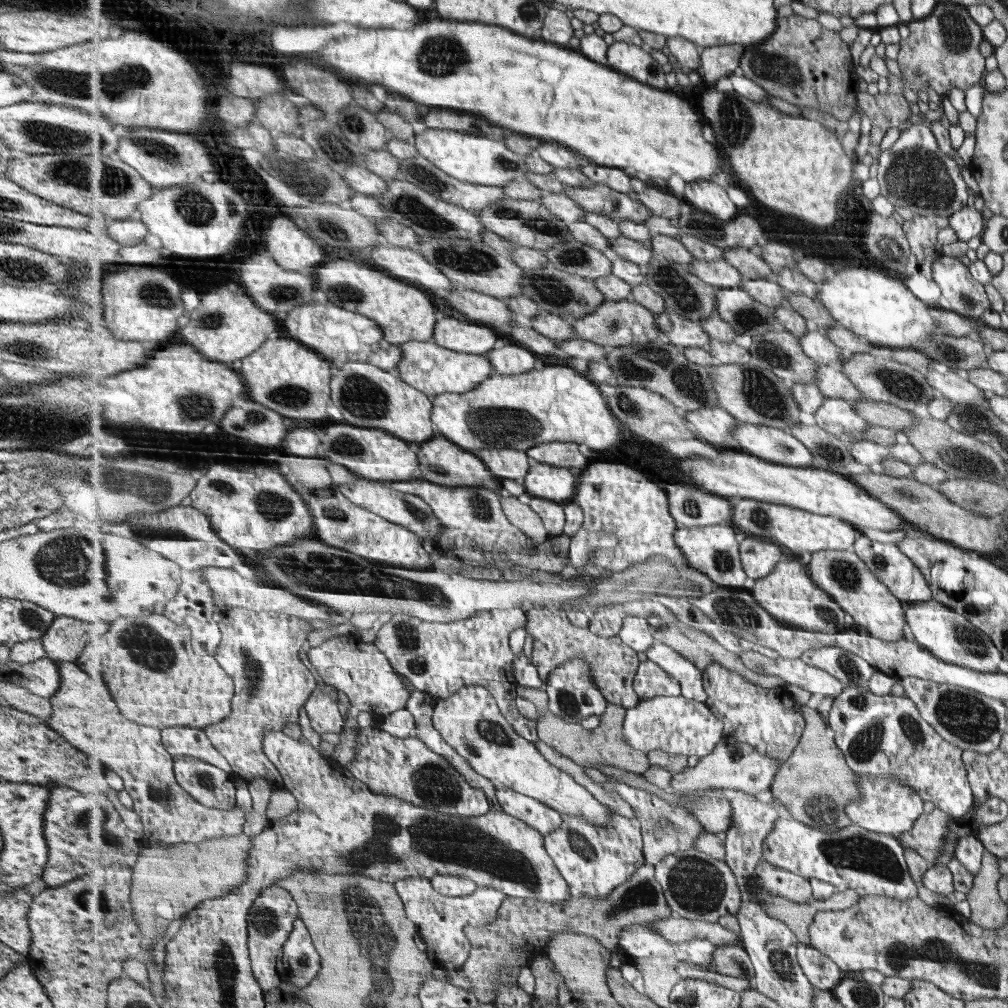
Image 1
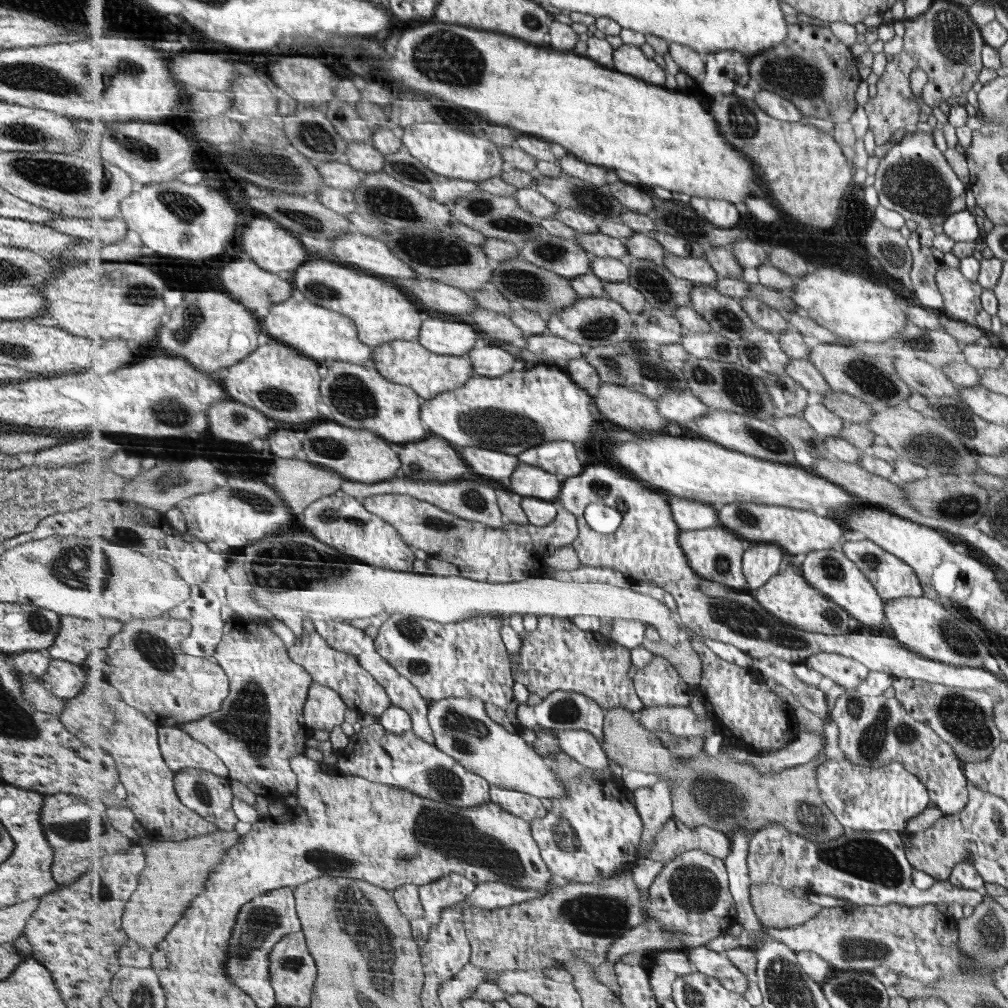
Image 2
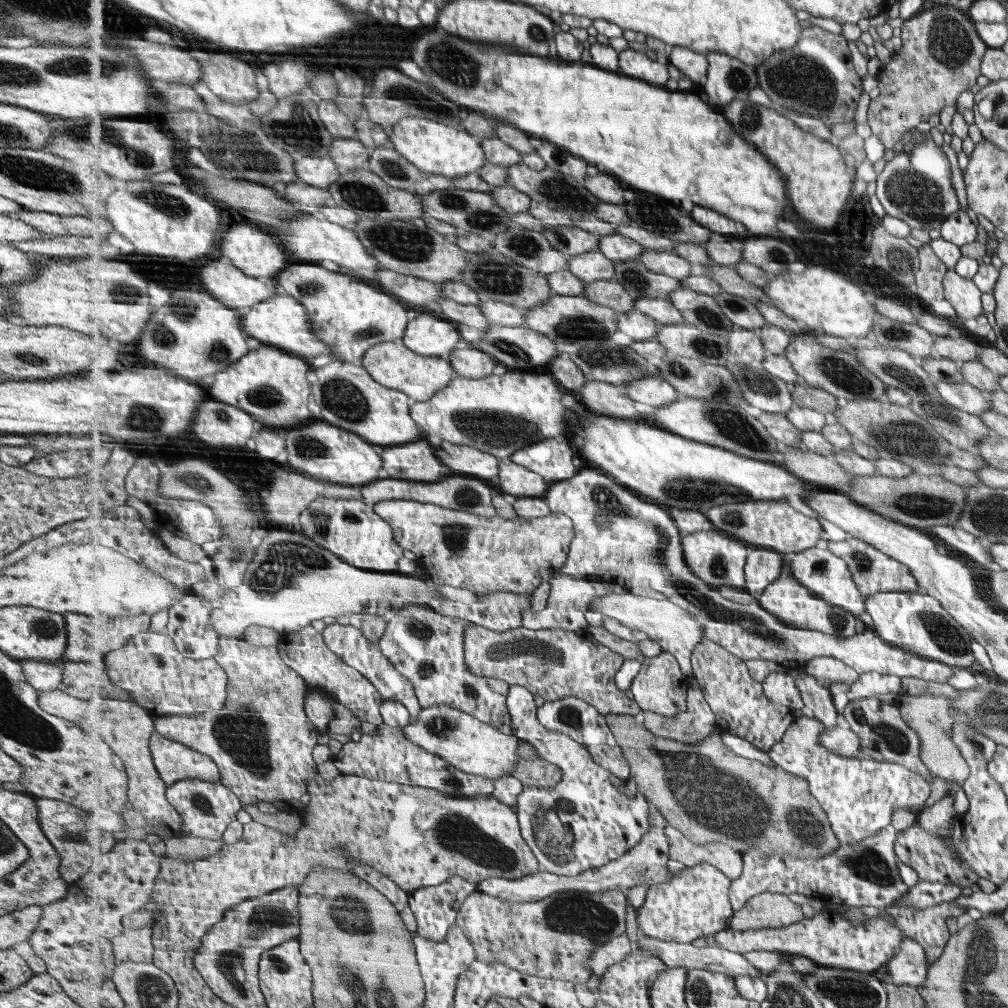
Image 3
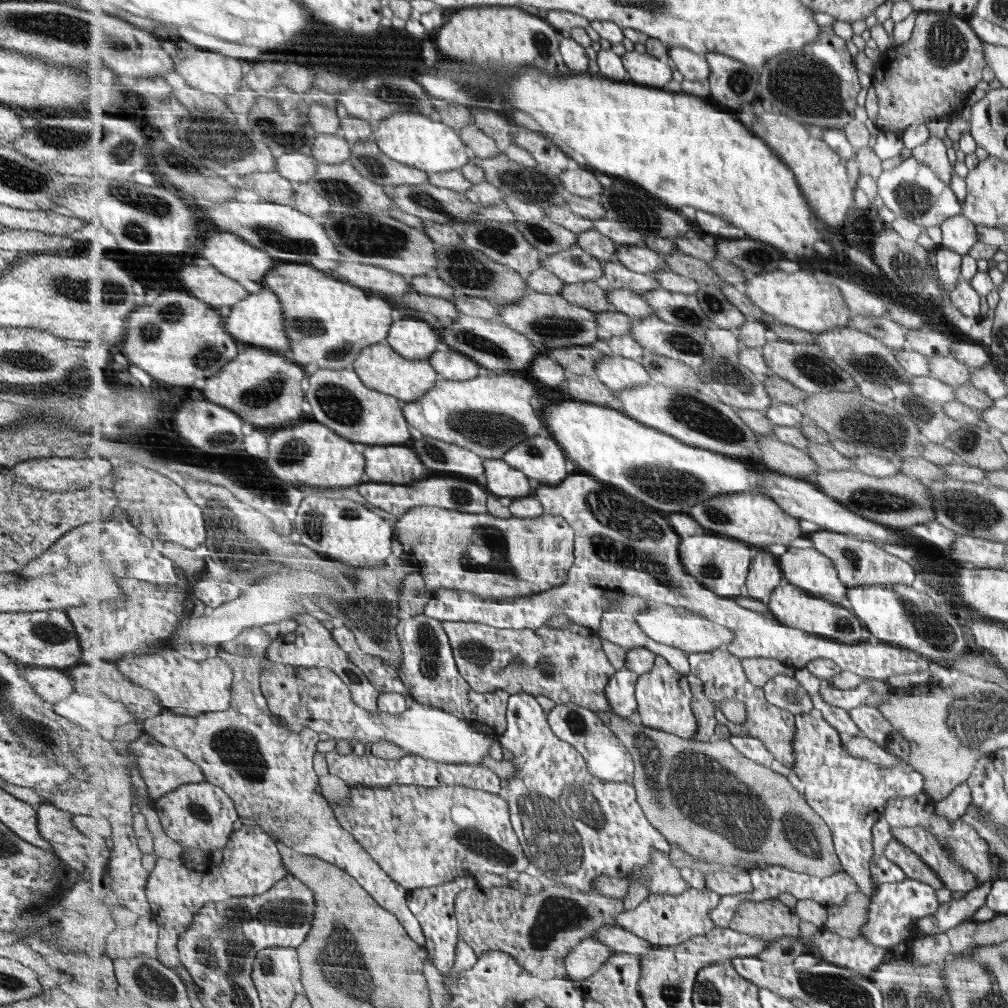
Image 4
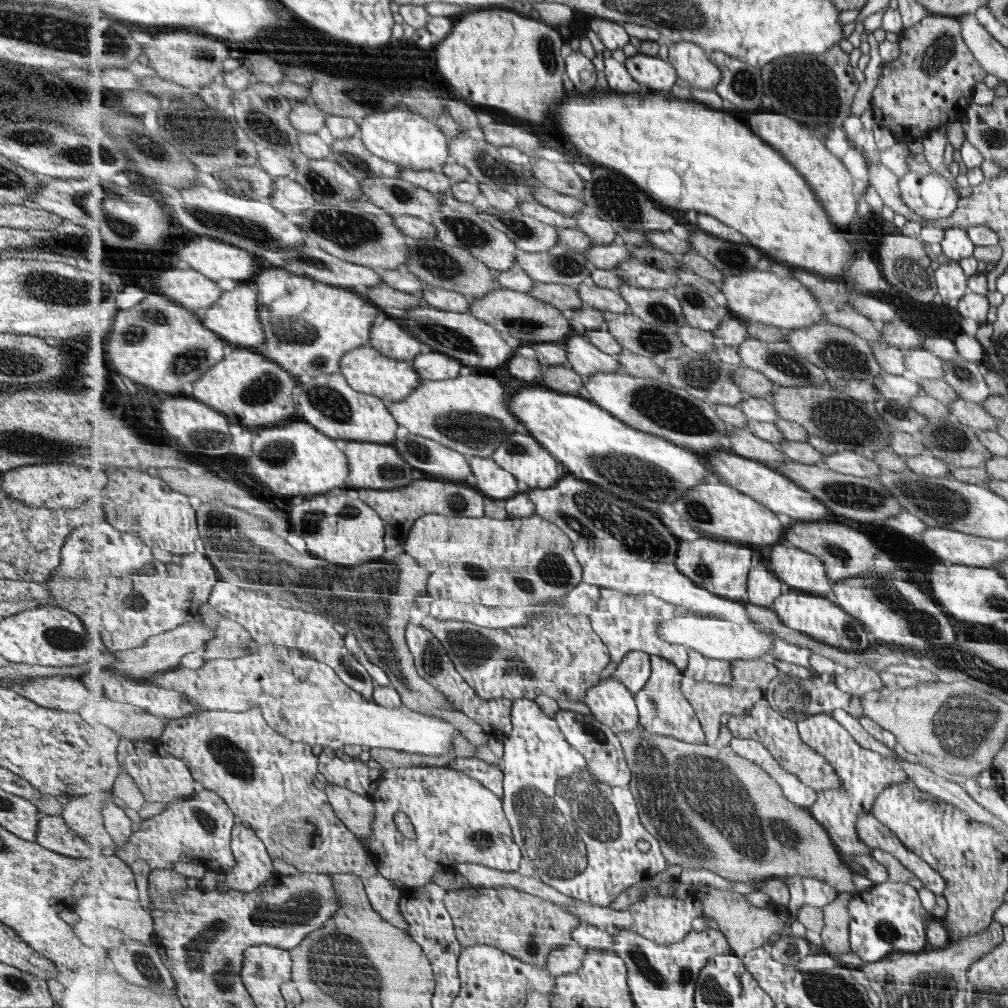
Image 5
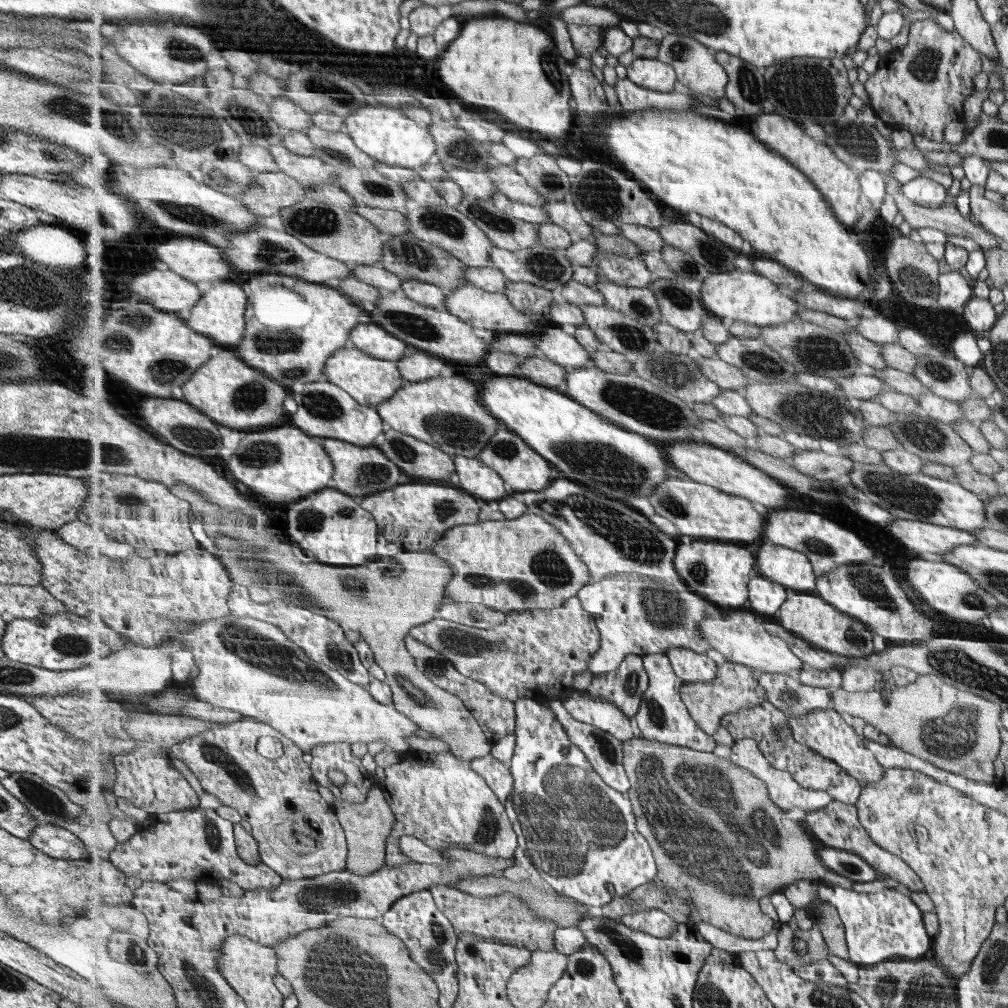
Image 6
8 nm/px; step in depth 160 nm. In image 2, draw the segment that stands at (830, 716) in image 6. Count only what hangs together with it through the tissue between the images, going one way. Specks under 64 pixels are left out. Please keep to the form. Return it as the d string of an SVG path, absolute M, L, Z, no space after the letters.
M829 760L818 769L819 790L823 801L833 811L838 821L847 830L883 832L885 830L906 831L906 826L911 818L918 817L931 801L930 792L926 784L916 774L911 774L903 766L902 762L892 762L879 768L869 768L852 764L847 760L844 763L837 763Z

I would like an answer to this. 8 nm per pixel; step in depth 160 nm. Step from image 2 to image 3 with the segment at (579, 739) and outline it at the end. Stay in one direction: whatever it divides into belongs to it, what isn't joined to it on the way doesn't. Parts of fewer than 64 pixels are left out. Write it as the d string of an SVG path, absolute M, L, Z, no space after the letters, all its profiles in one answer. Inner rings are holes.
M523 686L511 687L508 695L508 707L514 735L519 737L521 741L530 742L530 745L533 745L540 754L540 759L553 763L563 772L560 782L555 787L541 789L541 802L545 798L545 804L553 804L553 798L557 798L555 802L559 802L559 804L551 806L549 810L555 810L559 814L559 818L563 820L563 824L573 832L573 842L567 842L567 838L553 840L553 844L557 844L557 854L555 854L555 850L549 850L543 842L537 840L537 830L549 832L547 830L549 826L539 824L539 822L531 822L529 824L531 828L523 830L523 820L527 818L529 806L523 806L523 802L518 802L516 808L522 835L536 854L541 870L556 875L577 876L586 870L598 869L611 861L615 862L635 848L650 832L650 826L653 825L653 822L658 819L650 812L650 802L635 782L623 780L595 762L594 755L590 753L590 750L587 750L583 743L577 742L566 734L555 733L543 726L538 718L539 708L536 696L533 696L527 688L523 688ZM569 802L571 804L585 804L585 806L569 810Z

